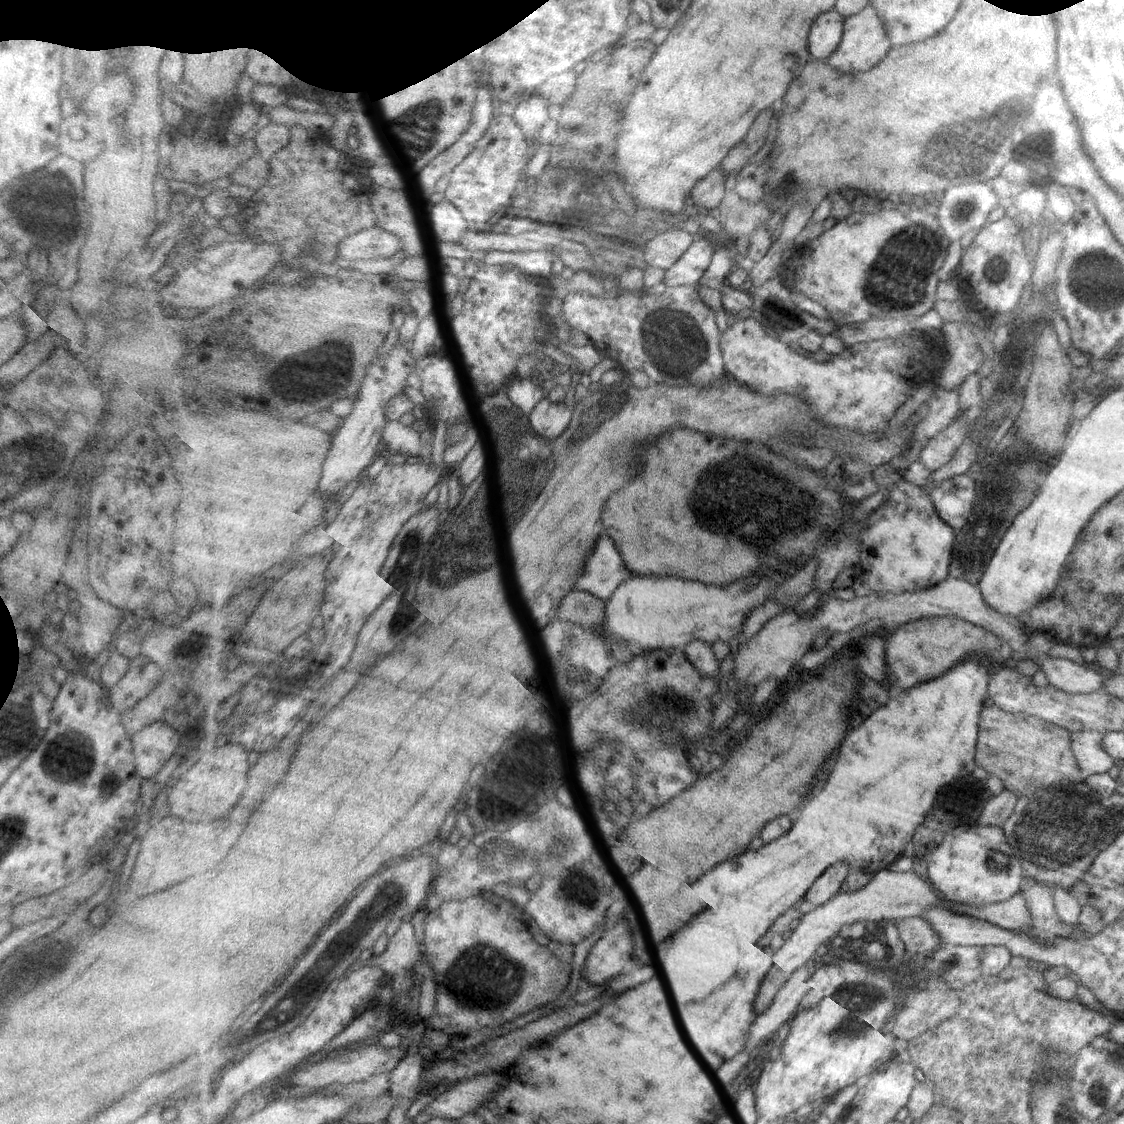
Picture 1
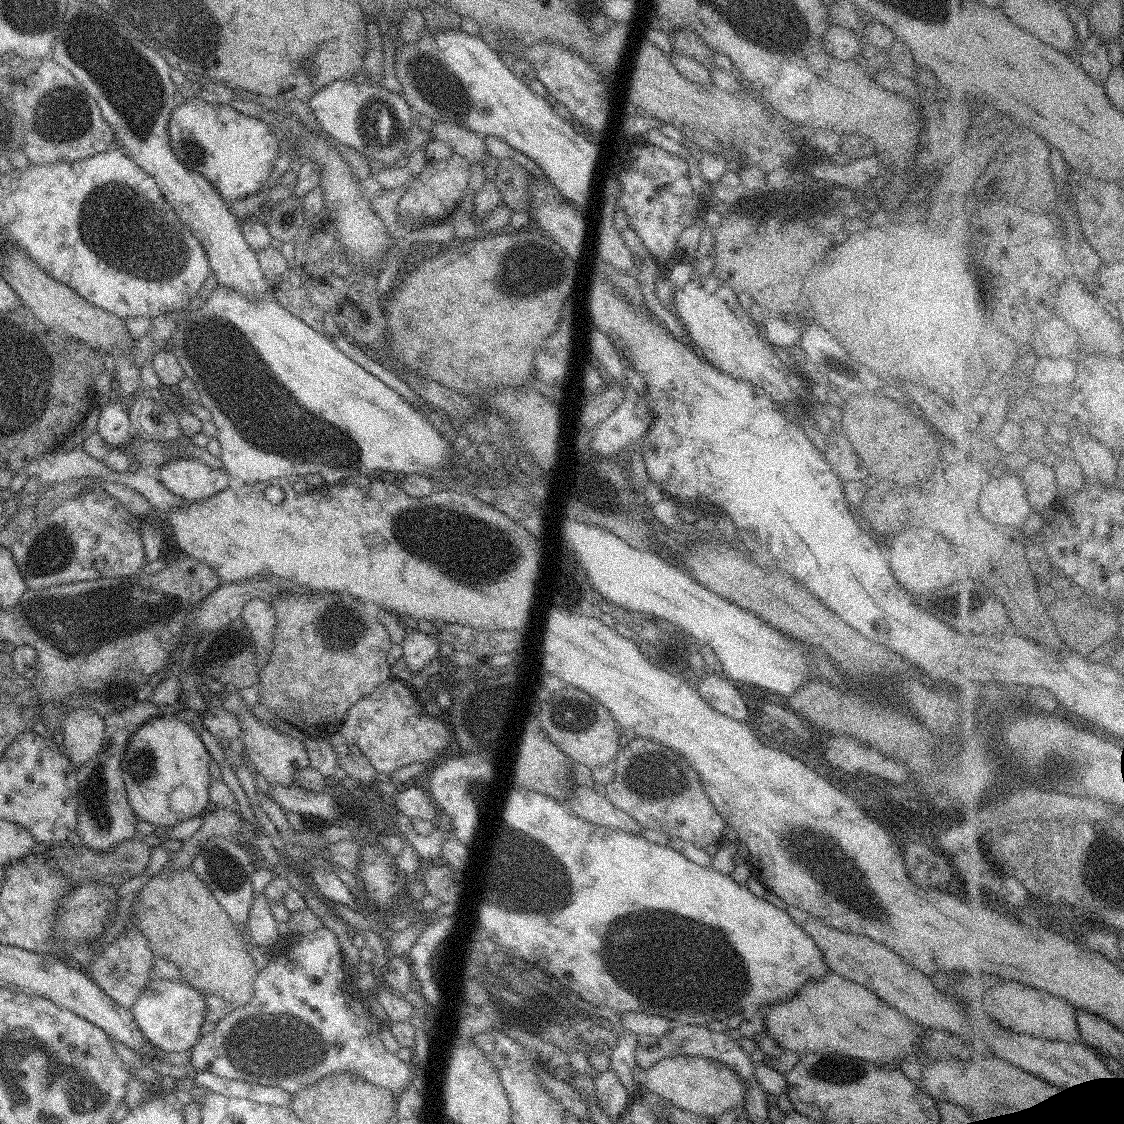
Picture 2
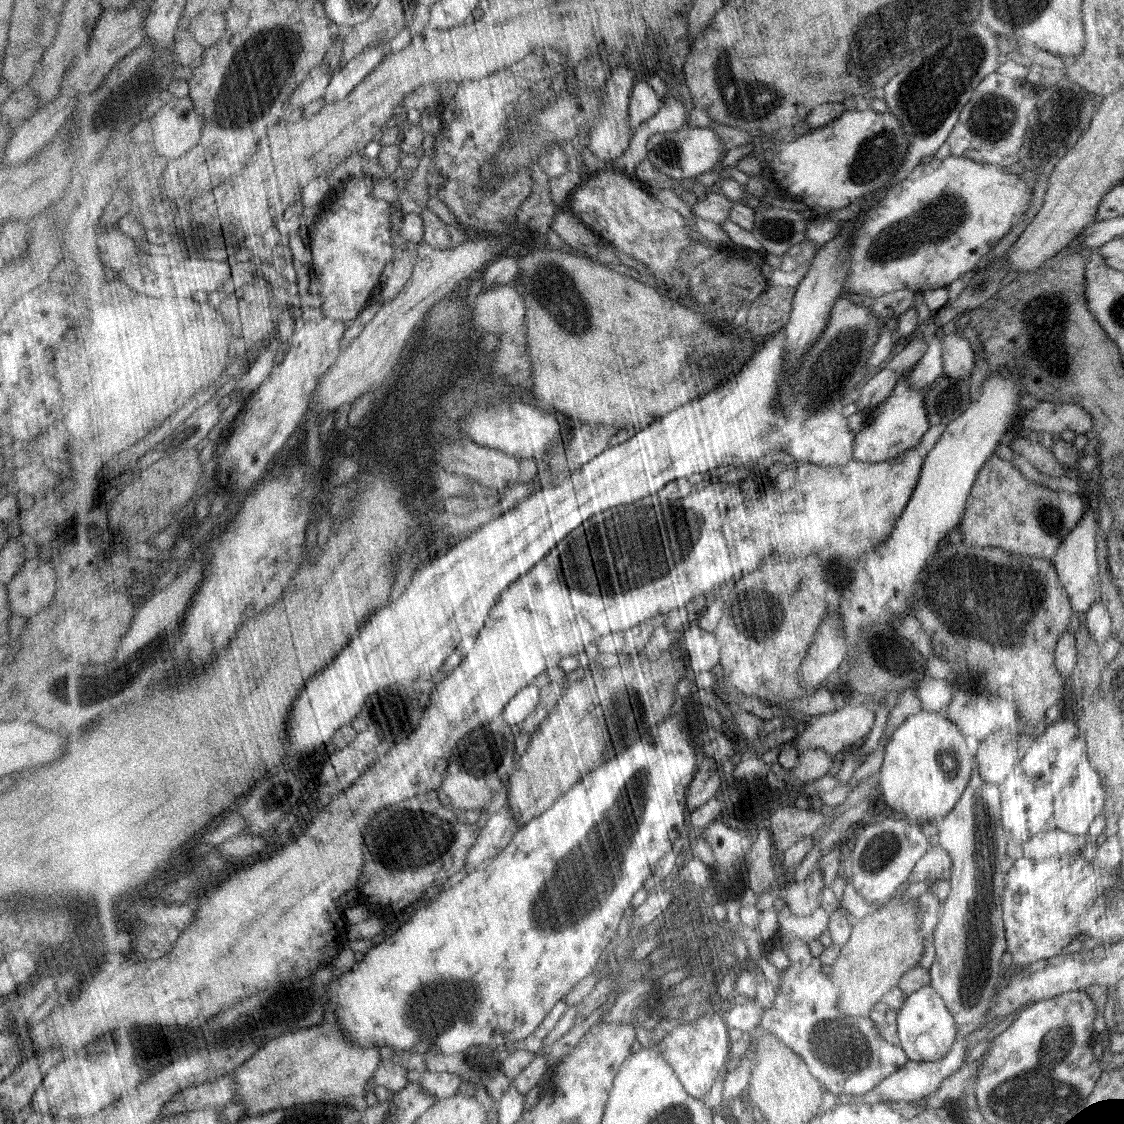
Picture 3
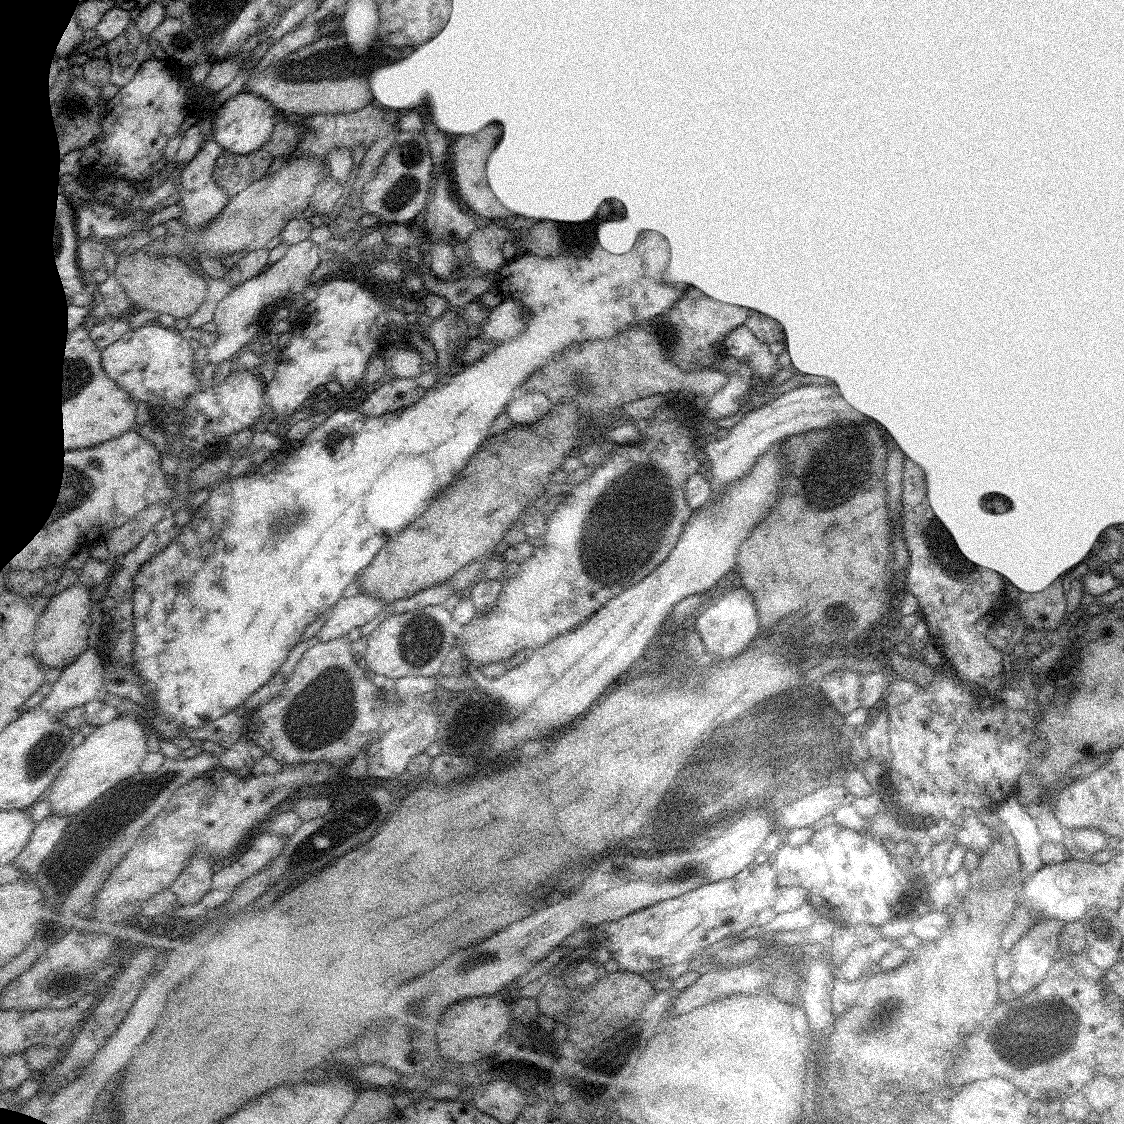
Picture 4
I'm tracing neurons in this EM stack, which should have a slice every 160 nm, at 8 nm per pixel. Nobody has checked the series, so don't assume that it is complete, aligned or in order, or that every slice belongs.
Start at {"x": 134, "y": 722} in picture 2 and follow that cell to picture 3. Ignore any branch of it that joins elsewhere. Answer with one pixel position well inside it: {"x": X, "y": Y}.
{"x": 970, "y": 937}

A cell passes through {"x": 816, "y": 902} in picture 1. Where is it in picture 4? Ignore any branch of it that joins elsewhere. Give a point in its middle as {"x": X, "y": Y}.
{"x": 507, "y": 318}

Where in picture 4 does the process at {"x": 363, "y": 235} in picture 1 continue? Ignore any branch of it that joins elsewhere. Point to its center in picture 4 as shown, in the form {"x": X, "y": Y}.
{"x": 1032, "y": 955}

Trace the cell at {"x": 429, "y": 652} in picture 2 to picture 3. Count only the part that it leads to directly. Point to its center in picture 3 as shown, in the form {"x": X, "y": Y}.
{"x": 704, "y": 648}

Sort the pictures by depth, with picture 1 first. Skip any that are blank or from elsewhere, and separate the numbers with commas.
1, 4, 3, 2

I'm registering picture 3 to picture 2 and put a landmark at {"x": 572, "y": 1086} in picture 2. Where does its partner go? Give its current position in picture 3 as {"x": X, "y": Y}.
{"x": 546, "y": 1119}

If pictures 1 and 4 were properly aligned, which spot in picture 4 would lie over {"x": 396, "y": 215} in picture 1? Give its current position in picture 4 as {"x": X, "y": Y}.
{"x": 1064, "y": 956}

